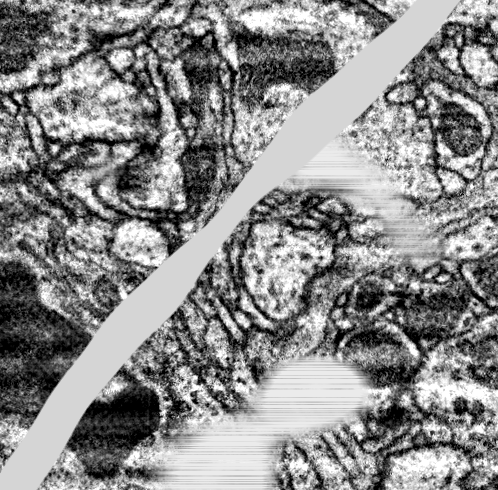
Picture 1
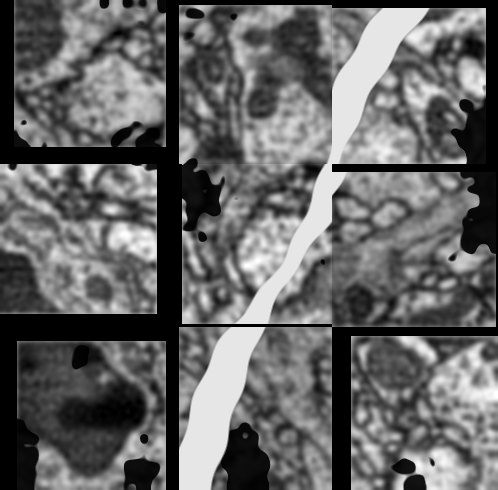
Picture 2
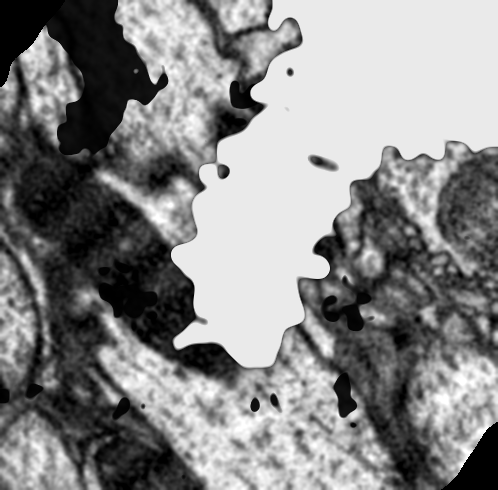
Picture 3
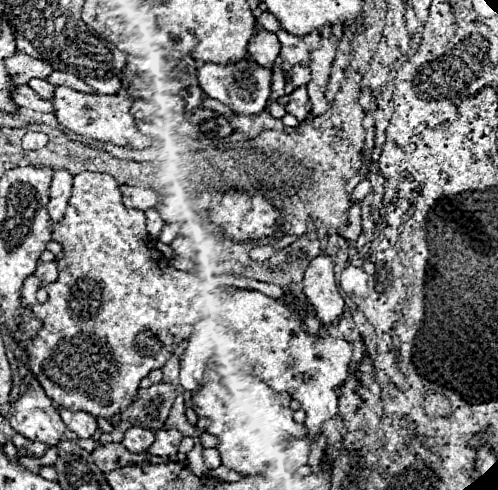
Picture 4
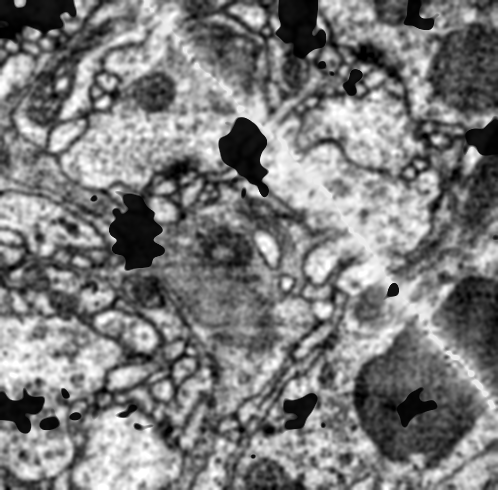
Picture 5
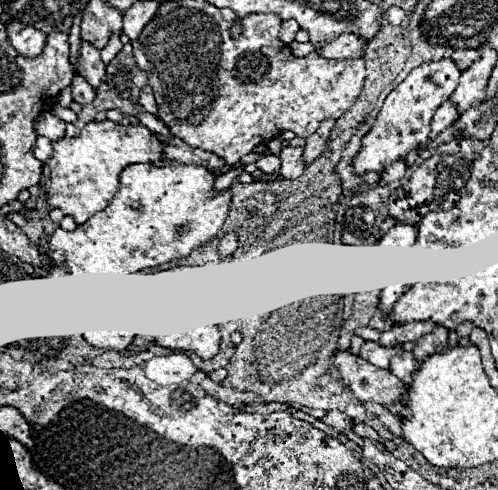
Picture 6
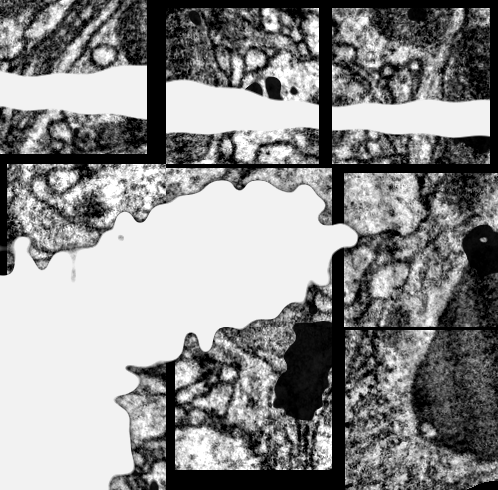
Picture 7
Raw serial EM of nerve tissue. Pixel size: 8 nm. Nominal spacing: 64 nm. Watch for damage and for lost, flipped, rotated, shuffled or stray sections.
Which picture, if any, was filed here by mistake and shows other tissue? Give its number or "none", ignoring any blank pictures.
3

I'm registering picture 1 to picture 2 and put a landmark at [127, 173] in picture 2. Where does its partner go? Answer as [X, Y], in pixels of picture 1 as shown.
[137, 184]

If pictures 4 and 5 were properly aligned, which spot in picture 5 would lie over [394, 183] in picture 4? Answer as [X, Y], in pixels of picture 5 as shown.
[309, 378]

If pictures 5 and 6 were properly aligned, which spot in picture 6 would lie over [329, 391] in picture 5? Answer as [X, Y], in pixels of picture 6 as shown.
[252, 441]

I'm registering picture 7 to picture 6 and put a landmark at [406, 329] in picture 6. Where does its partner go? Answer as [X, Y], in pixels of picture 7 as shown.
[185, 392]

